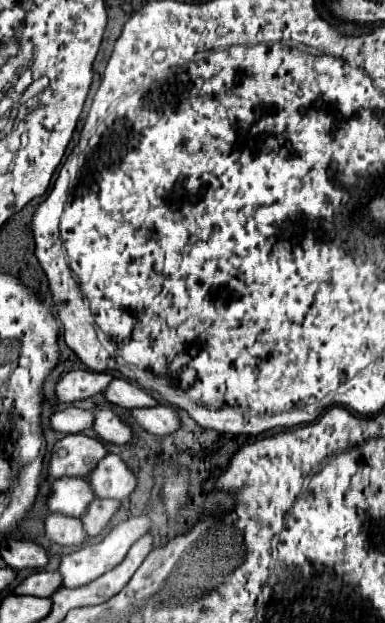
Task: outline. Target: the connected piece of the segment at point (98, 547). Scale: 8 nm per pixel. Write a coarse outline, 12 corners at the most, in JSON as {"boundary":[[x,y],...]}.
{"boundary":[[147,517],[113,525],[99,543],[61,555],[63,587],[113,569],[147,531]]}

